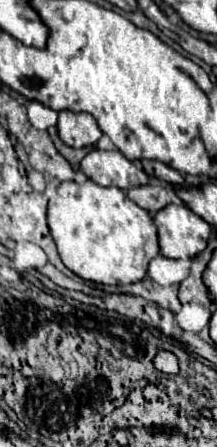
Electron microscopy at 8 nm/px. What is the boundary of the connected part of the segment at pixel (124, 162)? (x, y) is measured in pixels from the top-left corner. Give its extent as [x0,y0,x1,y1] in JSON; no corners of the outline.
[82,150,148,190]

